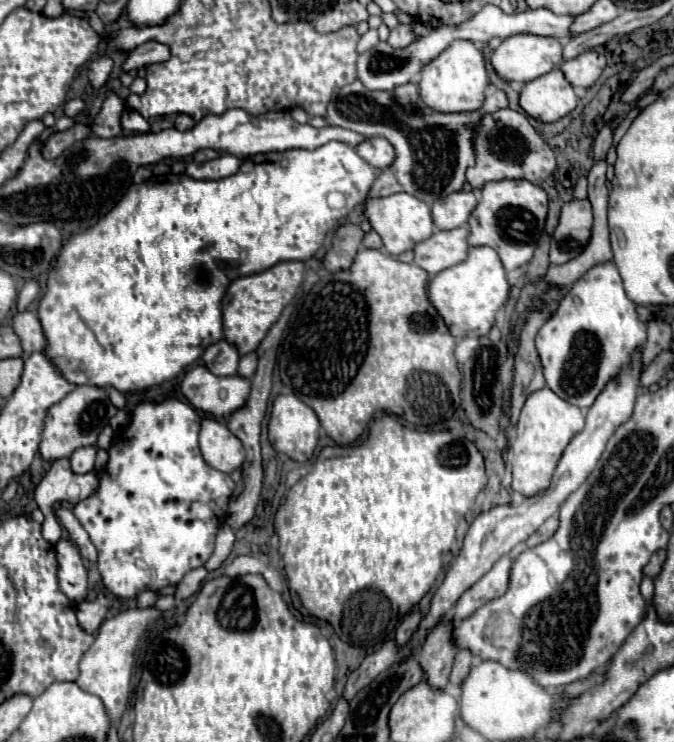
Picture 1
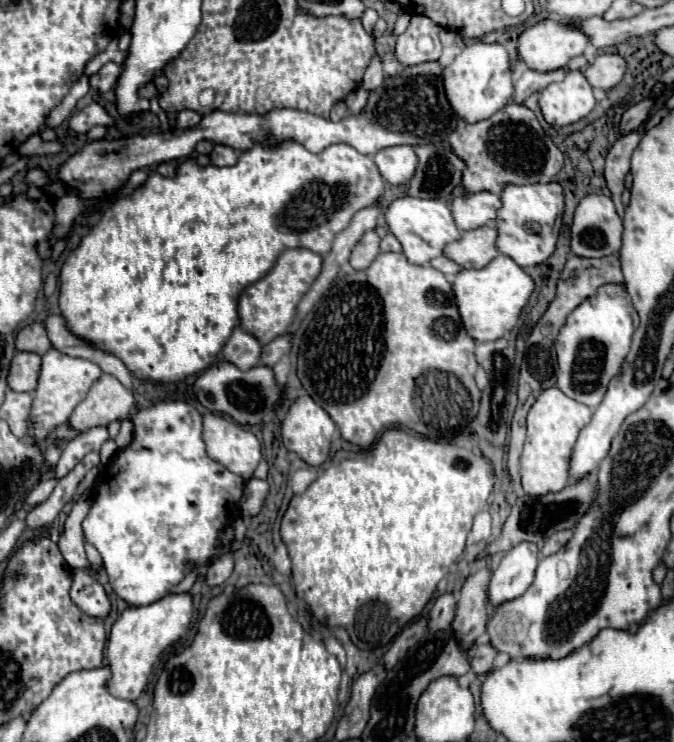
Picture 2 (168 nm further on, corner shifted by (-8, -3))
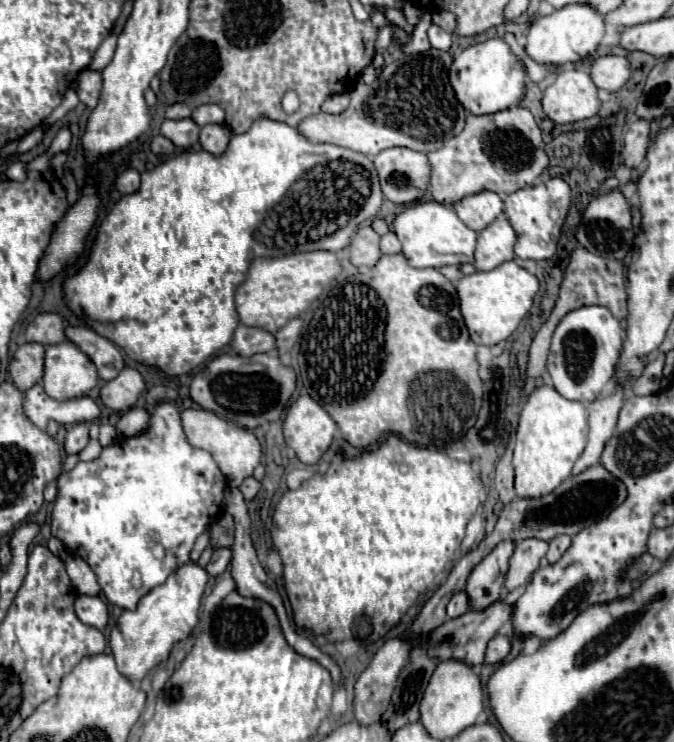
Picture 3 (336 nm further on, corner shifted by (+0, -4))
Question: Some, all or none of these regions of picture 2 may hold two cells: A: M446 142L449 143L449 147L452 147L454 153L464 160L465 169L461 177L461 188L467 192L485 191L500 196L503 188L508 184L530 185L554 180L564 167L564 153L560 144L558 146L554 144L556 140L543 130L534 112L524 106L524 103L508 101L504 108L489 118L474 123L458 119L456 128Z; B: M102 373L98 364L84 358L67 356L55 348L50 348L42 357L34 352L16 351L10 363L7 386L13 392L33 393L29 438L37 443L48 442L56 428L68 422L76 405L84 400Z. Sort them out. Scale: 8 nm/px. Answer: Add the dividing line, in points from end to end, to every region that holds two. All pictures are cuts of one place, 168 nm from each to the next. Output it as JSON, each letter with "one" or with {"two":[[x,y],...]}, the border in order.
{"A":"one","B":{"two":[[41,357],[39,373],[33,393]]}}

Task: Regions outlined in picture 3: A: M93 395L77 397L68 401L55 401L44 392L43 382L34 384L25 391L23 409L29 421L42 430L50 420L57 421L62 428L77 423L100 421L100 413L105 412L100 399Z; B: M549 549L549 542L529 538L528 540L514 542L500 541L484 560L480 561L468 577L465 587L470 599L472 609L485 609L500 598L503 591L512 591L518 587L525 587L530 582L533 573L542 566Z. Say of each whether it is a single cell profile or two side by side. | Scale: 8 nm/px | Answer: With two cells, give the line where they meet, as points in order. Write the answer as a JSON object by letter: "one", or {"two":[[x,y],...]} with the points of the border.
{"A":"one","B":{"two":[[516,542],[509,557],[507,571],[504,574],[504,587],[506,589]]}}

